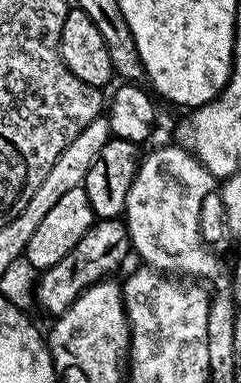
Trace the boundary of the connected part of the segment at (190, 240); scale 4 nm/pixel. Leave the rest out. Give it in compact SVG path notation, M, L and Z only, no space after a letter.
M172 146L173 148L157 148L153 153L146 155L142 159L141 165L137 167L137 173L135 178L131 182L131 190L127 194L127 202L125 203L125 210L123 213L123 219L125 225L129 227L129 242L134 253L137 252L142 256L144 263L148 267L155 268L159 272L164 272L166 274L181 274L177 272L198 272L201 276L213 276L217 272L217 256L212 252L211 249L205 245L205 240L201 237L201 207L205 204L205 199L209 195L214 195L215 192L215 178L209 171L204 168L203 165L199 163L195 157L192 156L190 152L186 152L184 148L180 146Z

